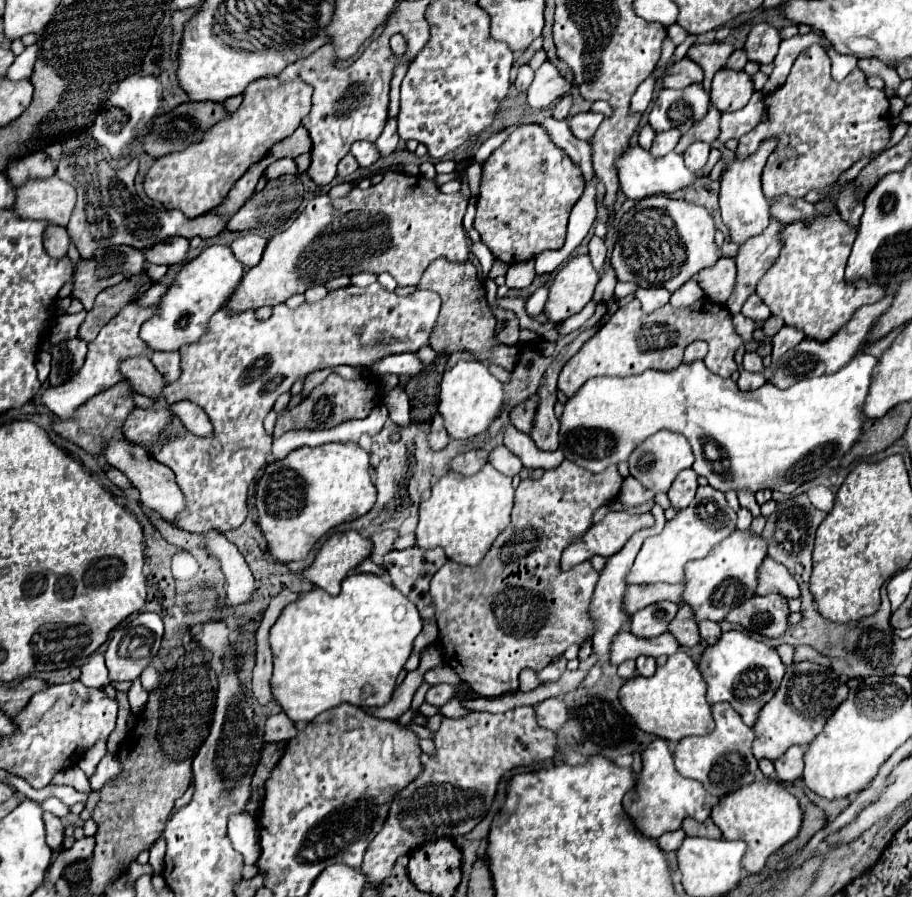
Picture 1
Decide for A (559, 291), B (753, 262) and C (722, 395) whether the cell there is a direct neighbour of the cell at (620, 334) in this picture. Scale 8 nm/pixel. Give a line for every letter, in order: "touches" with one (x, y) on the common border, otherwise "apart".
A: apart
B: touches (727, 309)
C: touches (622, 376)

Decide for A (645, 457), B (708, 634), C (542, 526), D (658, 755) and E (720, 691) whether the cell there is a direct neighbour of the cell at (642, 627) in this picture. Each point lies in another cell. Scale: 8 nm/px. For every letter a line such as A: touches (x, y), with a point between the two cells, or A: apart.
A: apart
B: apart
C: apart
D: apart
E: apart

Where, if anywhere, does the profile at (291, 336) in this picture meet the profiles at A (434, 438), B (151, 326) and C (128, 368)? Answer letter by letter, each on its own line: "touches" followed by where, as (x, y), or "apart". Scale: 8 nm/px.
A: apart
B: touches (203, 333)
C: touches (159, 393)

